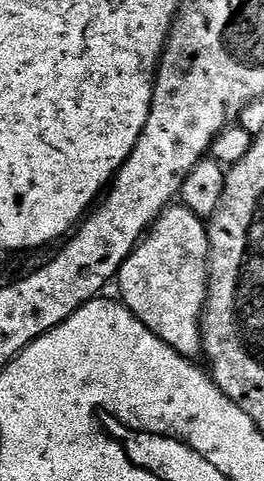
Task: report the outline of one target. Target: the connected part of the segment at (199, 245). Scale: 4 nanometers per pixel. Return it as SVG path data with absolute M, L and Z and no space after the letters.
M172 203L125 259L117 278L118 296L128 311L157 339L188 359L198 358L203 347L201 316L207 301L208 247L204 218L193 215L182 203Z

